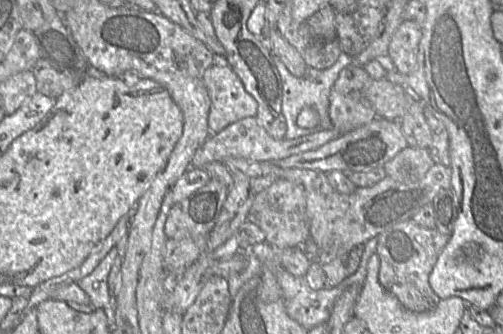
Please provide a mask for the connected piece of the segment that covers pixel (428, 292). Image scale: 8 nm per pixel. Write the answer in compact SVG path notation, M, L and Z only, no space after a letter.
M413 219L399 222L380 233L376 253L380 259L379 282L394 294L408 310L422 313L437 306L441 298L429 284L429 275L450 239L450 235L442 234L436 228L424 228Z

